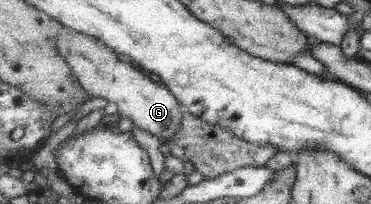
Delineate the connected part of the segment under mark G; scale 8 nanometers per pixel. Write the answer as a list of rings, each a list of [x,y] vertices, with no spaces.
[[[66,26],[57,37],[57,48],[61,56],[69,62],[88,98],[102,98],[116,104],[121,116],[133,121],[136,127],[156,136],[162,144],[168,145],[169,141],[178,137],[185,109],[164,83],[154,82],[141,70],[132,67],[130,62],[120,61],[118,53],[102,40]]]

